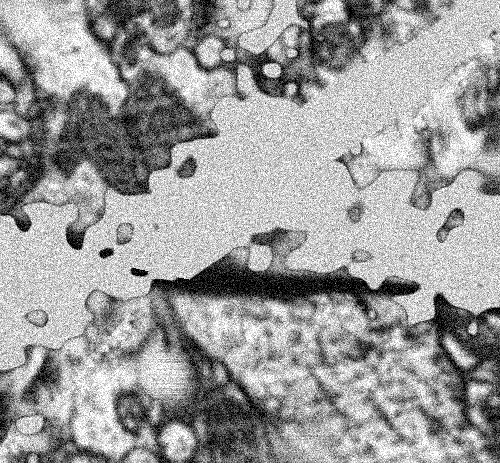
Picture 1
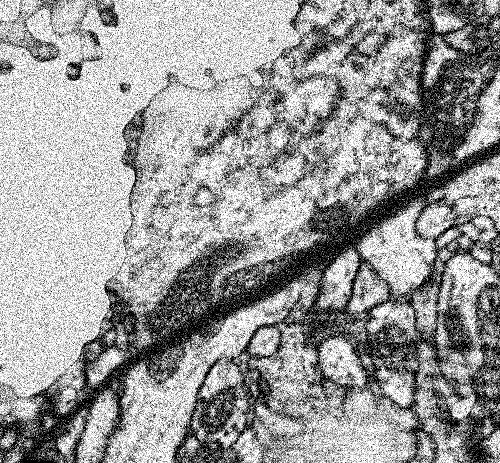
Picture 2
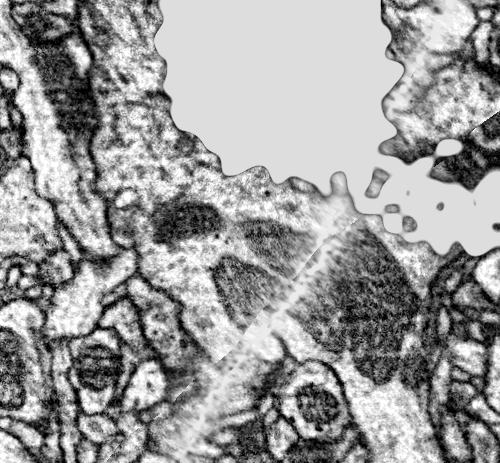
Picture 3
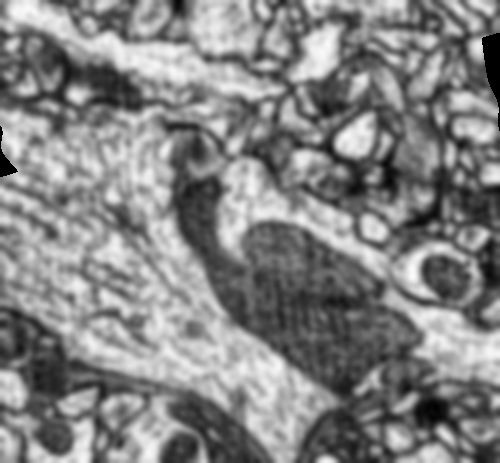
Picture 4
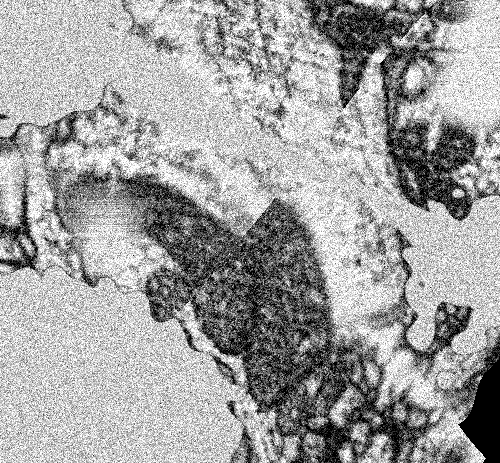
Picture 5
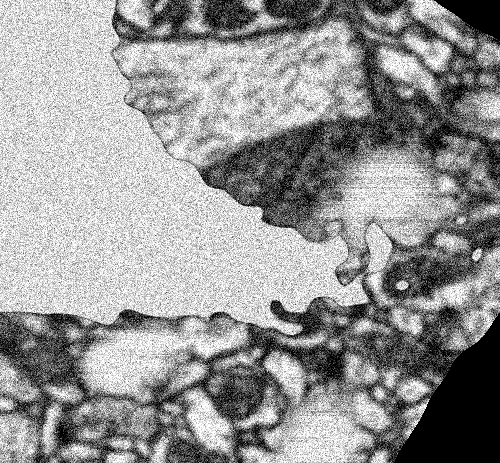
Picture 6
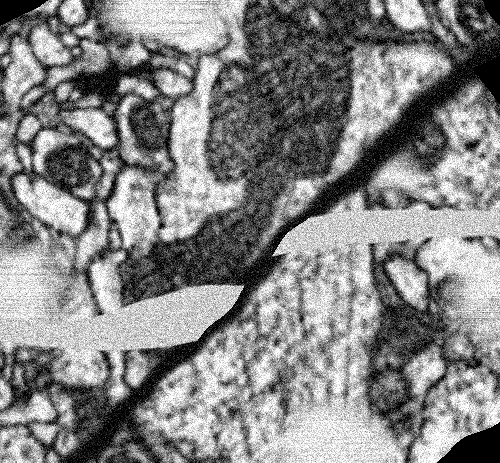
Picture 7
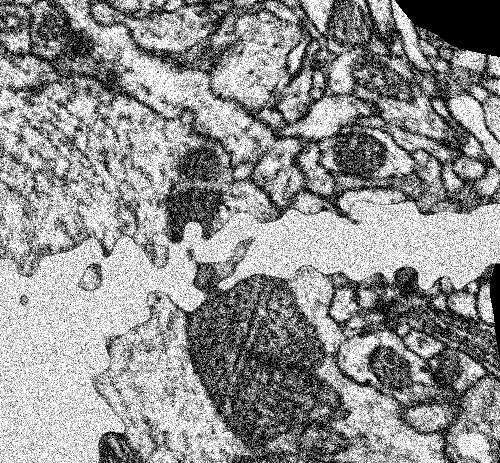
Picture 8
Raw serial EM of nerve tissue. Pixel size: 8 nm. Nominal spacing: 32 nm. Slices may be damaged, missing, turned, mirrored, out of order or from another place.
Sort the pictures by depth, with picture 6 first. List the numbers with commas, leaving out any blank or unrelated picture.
6, 7, 5, 8, 4, 3, 1, 2

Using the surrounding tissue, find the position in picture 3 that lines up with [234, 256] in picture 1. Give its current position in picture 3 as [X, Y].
[255, 245]

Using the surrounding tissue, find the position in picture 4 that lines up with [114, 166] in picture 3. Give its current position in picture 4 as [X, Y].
[134, 139]

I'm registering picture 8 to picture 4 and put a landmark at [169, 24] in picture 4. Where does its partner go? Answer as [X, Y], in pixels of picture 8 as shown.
[194, 48]

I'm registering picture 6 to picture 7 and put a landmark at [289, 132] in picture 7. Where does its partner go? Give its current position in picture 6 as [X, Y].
[275, 183]

